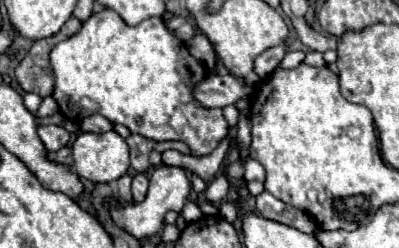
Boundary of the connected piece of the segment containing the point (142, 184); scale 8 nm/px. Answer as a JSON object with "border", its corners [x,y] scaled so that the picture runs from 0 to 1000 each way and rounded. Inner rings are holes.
{"border":[[[341,702],[331,718],[331,790],[336,790],[336,806],[346,806],[346,815],[361,806],[366,766],[371,766],[371,718],[361,702]]]}

